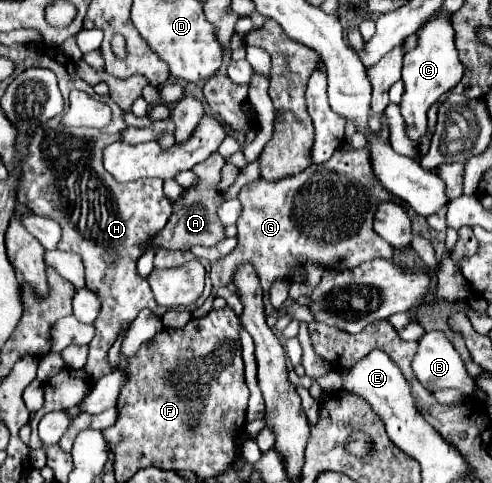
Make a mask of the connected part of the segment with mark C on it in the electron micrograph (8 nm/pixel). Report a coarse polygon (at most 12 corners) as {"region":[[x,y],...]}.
{"region":[[446,18],[418,32],[404,54],[400,114],[416,160],[426,110],[464,70]]}

